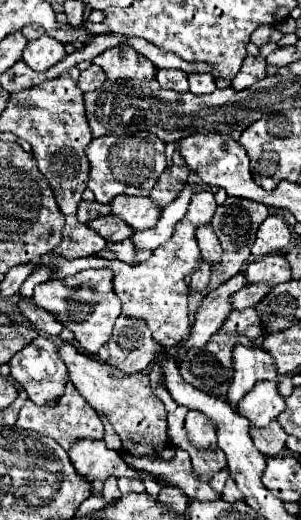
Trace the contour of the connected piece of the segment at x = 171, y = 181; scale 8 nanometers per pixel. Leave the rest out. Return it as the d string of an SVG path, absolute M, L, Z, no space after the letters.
M166 166L166 170L162 172L162 178L158 178L154 190L150 190L150 198L152 202L156 202L158 206L168 206L172 200L176 200L176 196L182 192L186 180L188 180L190 170L186 166Z

